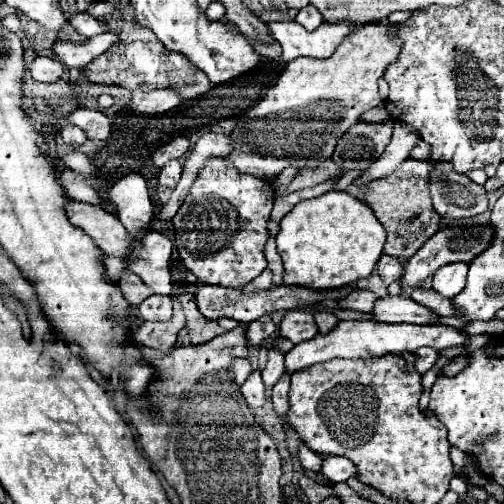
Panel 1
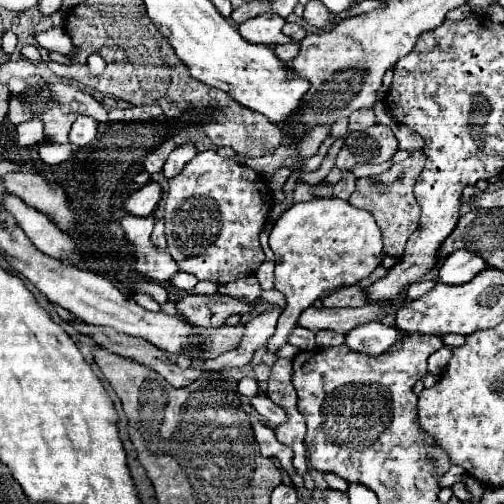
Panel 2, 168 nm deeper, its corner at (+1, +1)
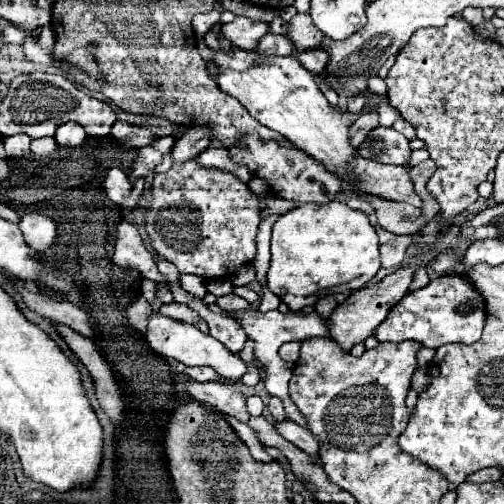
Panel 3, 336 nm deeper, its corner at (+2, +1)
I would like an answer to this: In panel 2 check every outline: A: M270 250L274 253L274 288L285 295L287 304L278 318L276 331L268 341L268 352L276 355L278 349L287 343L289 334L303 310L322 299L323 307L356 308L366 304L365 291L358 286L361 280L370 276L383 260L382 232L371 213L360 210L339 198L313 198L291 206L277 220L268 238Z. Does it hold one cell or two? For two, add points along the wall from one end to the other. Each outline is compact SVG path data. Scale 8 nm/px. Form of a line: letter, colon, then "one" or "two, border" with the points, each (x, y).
A: two, border (357, 285), (352, 284), (338, 287), (322, 299)

